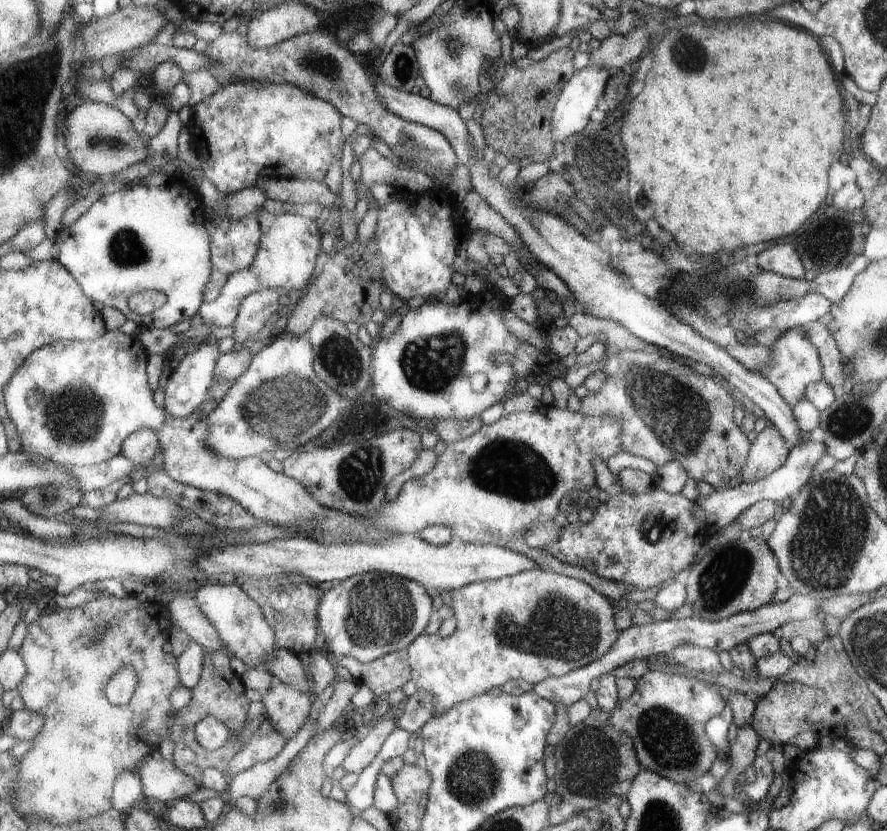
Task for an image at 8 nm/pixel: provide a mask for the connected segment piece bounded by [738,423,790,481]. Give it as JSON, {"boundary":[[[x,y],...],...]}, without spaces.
{"boundary":[[[767,423],[751,442],[738,476],[747,481],[760,480],[768,476],[783,465],[789,449],[783,438],[777,434],[777,430]]]}

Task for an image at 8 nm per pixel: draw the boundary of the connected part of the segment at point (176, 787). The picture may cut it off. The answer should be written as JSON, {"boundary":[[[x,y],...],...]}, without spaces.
{"boundary":[[[158,749],[147,758],[139,772],[143,782],[143,796],[160,804],[170,800],[177,802],[203,788],[202,782],[197,782],[179,770],[173,761],[163,758]]]}

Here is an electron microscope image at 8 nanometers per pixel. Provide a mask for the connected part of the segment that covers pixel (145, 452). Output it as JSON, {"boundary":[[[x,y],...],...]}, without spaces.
{"boundary":[[[143,426],[126,439],[122,454],[133,462],[150,462],[155,458],[159,446],[159,434],[153,428]]]}

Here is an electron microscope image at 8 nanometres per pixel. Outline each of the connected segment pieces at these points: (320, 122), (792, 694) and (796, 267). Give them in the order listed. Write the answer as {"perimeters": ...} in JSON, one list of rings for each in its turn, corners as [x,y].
{"perimeters":[[[[255,80],[235,81],[207,101],[192,108],[190,121],[191,148],[199,157],[204,176],[225,195],[257,185],[259,178],[299,178],[323,182],[329,166],[341,159],[346,138],[341,132],[343,114],[331,102],[317,98],[293,84],[265,83]]],[[[775,679],[774,684],[754,702],[753,714],[751,714],[751,728],[759,739],[769,740],[772,744],[781,746],[793,741],[794,736],[802,730],[808,730],[805,722],[805,714],[811,710],[815,702],[820,702],[821,692],[813,686],[801,684],[795,680]]],[[[775,244],[757,254],[756,266],[774,274],[793,279],[802,279],[805,262],[799,262],[795,250],[789,244]]]]}

